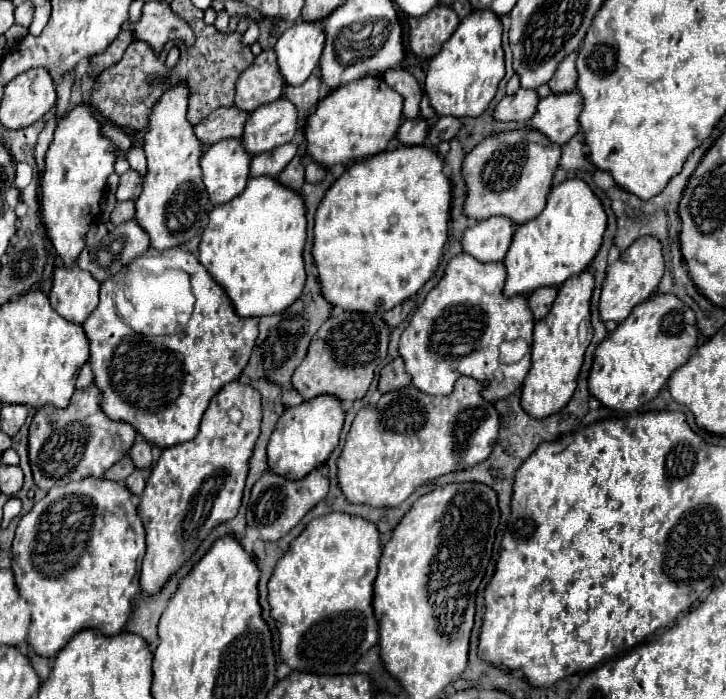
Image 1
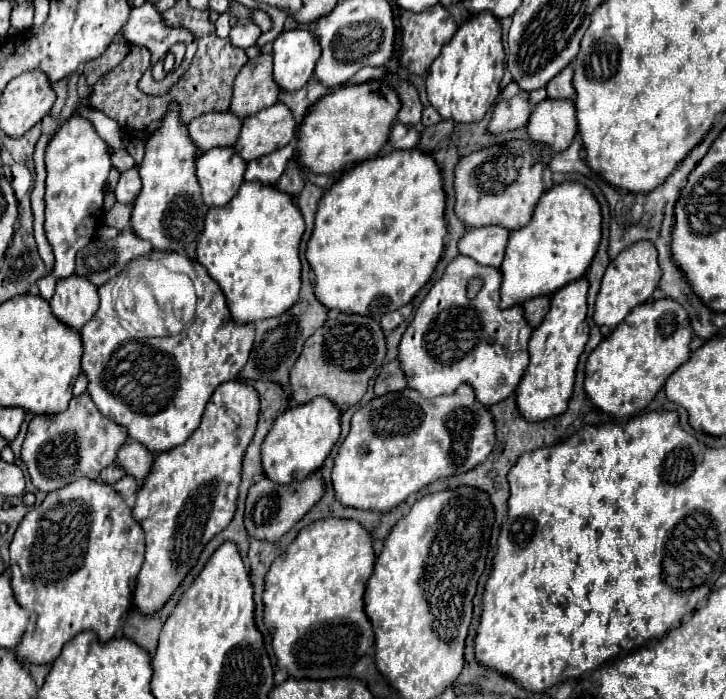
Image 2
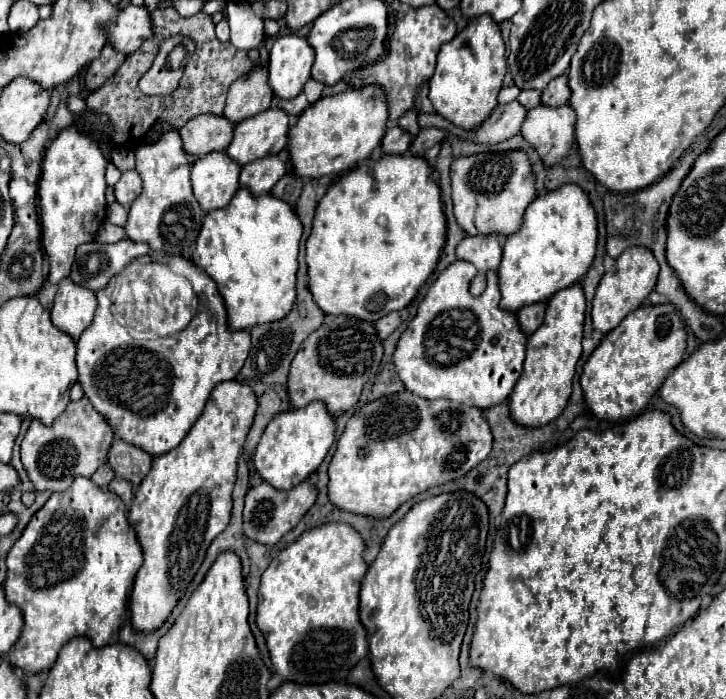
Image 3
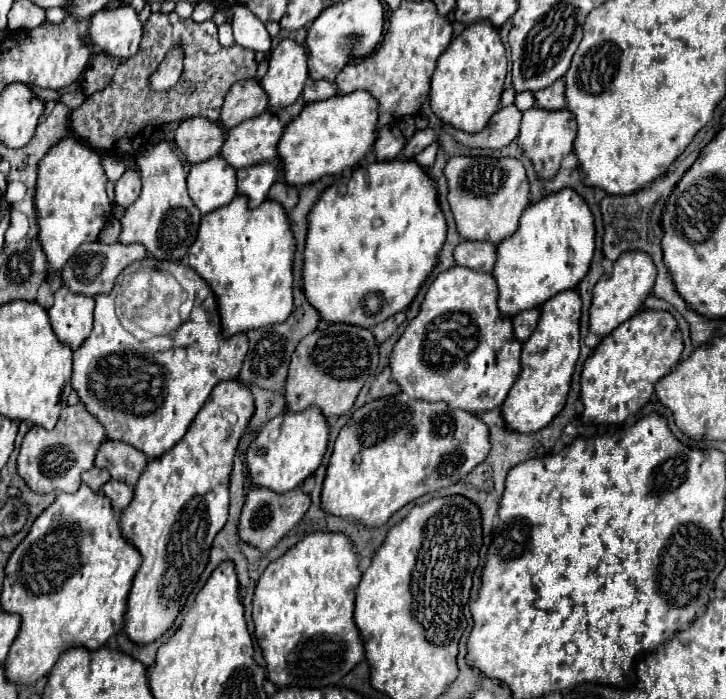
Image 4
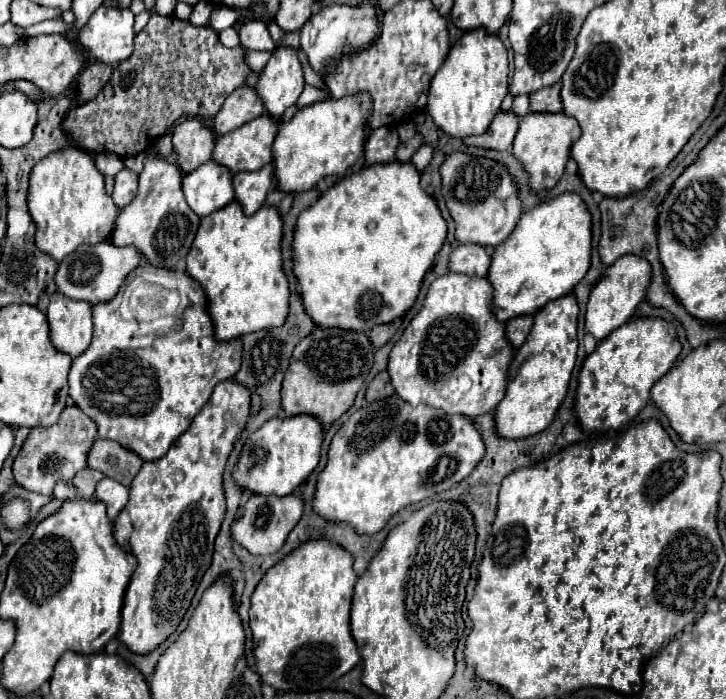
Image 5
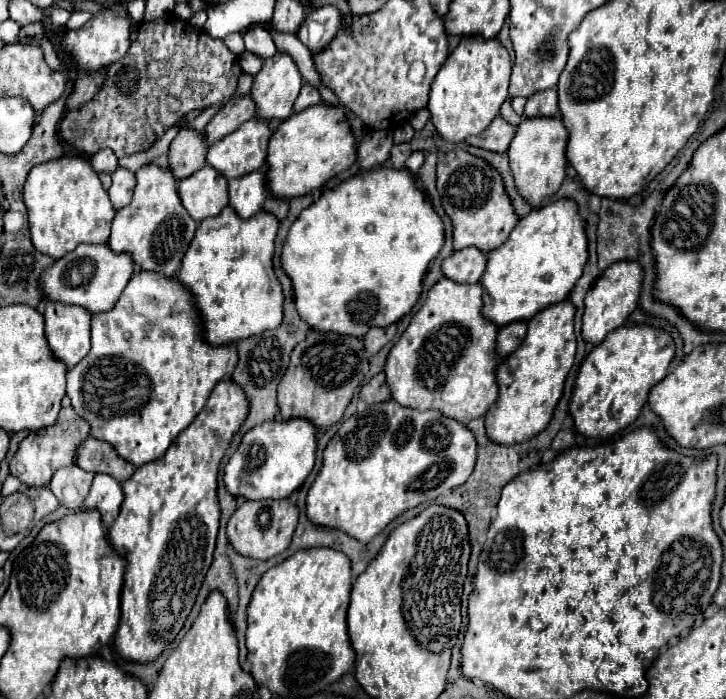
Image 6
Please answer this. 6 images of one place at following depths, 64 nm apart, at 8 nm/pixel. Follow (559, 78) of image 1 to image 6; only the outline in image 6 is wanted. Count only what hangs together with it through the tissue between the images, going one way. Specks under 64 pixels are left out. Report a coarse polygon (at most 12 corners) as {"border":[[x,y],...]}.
{"border":[[556,88],[540,90],[528,98],[524,114],[556,116]]}

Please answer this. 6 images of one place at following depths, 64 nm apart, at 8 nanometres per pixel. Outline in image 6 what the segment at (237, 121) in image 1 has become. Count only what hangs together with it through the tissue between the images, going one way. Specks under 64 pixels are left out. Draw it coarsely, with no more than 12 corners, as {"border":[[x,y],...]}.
{"border":[[182,126],[170,144],[176,180],[206,164],[206,136]]}

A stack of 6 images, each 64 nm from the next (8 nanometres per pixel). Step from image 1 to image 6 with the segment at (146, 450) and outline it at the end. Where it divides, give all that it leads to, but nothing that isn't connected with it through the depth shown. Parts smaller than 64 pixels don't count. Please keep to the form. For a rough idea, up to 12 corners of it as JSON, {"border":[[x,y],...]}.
{"border":[[88,438],[76,464],[124,482],[136,470],[108,442]]}

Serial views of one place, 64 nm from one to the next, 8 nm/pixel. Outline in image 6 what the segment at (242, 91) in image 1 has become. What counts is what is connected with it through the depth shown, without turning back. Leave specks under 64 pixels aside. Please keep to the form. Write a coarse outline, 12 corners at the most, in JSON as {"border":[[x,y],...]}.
{"border":[[234,96],[204,130],[208,144],[252,120],[252,98]]}

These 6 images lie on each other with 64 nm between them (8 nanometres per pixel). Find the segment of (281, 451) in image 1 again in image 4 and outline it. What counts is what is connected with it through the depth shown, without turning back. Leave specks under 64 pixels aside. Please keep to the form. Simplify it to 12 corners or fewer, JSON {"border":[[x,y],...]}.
{"border":[[272,418],[246,454],[252,482],[278,494],[316,472],[328,420]]}

